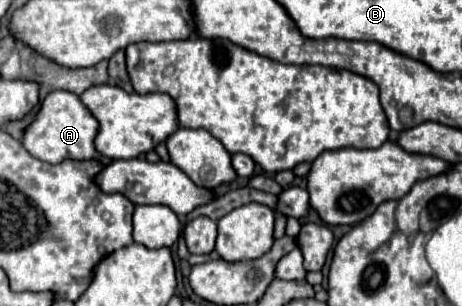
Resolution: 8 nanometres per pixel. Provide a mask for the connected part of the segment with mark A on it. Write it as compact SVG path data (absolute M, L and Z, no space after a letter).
M54 90L46 96L42 102L36 120L26 128L22 144L24 148L38 160L48 164L60 164L66 158L72 160L98 160L106 164L106 158L98 154L94 146L94 138L98 134L100 126L98 120L92 116L92 112L82 104L78 96L66 90Z

